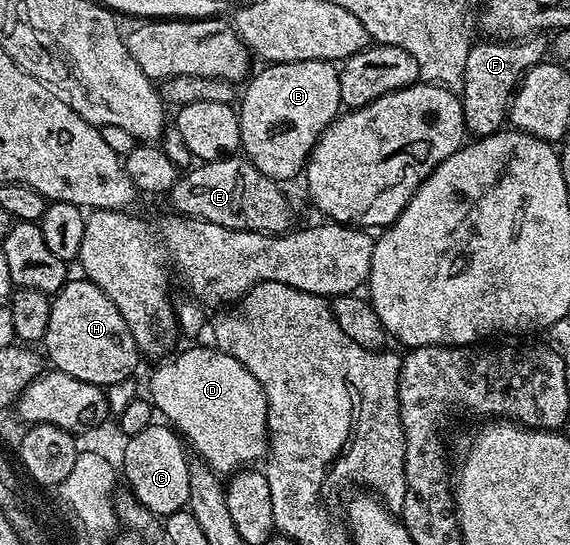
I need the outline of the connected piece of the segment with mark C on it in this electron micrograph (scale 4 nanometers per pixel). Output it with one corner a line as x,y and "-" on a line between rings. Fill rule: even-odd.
154,423
147,427
147,431
139,431
139,435
128,438
124,444
125,454
121,457
120,468
123,481
129,484
126,485
128,492
143,503
147,511
156,513
161,519
186,508
189,503
189,461
181,450
182,438
168,424

